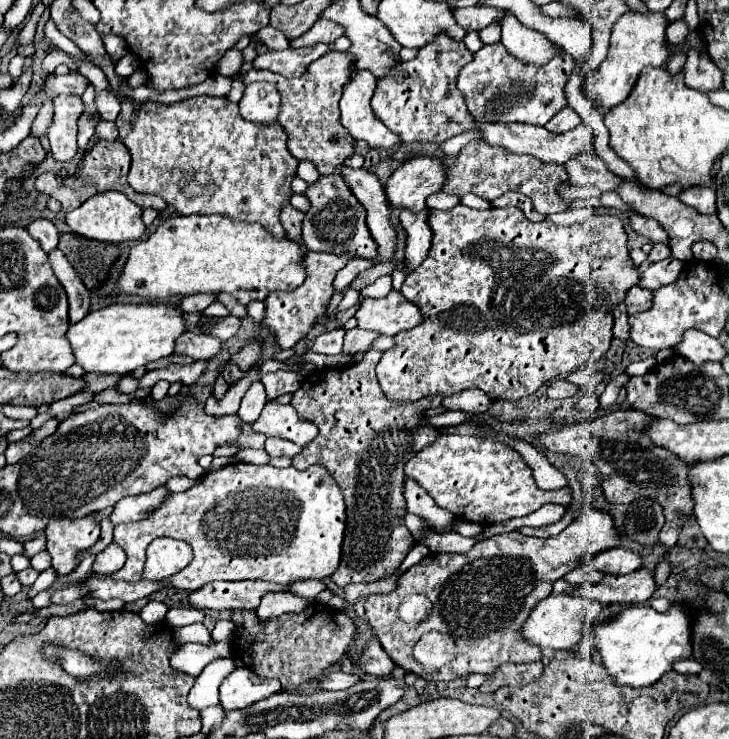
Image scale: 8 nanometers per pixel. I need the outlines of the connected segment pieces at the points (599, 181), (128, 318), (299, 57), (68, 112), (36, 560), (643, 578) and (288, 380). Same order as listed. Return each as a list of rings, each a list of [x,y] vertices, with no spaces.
[[[580,154],[580,158],[570,158],[566,164],[568,182],[574,186],[596,186],[600,192],[614,190],[620,178],[606,168],[598,156]]]
[[[112,304],[72,324],[66,340],[72,346],[76,364],[86,372],[122,376],[174,352],[174,340],[186,330],[180,314],[182,310],[172,304]]]
[[[314,44],[308,48],[288,48],[282,52],[266,52],[256,56],[256,60],[252,62],[254,68],[266,68],[272,70],[284,78],[298,78],[306,72],[308,64],[314,62],[316,58],[324,56],[330,46],[326,44]]]
[[[56,96],[54,98],[54,128],[48,130],[52,144],[52,156],[58,162],[68,162],[76,156],[78,120],[84,114],[84,102],[80,96]]]
[[[44,550],[44,552],[36,554],[34,558],[30,558],[30,564],[32,564],[32,568],[34,568],[34,570],[42,572],[42,570],[48,570],[48,568],[52,566],[52,560],[48,558],[48,552]]]
[[[636,570],[632,574],[606,574],[598,584],[582,588],[574,586],[570,596],[584,596],[598,600],[604,606],[610,604],[644,604],[656,590],[654,576],[648,570]]]
[[[278,370],[278,372],[264,374],[260,380],[262,380],[264,388],[266,388],[268,400],[274,400],[274,398],[280,396],[280,394],[294,392],[296,388],[300,388],[300,376],[298,376],[296,372],[284,372],[284,370]]]

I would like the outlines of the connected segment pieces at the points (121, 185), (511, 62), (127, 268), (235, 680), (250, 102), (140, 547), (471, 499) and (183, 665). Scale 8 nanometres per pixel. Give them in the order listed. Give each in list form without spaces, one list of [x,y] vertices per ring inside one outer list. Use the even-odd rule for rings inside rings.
[[[114,140],[114,142],[98,142],[92,146],[92,150],[84,152],[84,156],[80,158],[78,162],[78,168],[76,168],[76,178],[70,186],[61,184],[57,181],[57,177],[51,173],[43,173],[36,178],[35,188],[40,192],[46,192],[50,196],[54,196],[60,204],[62,204],[62,212],[72,212],[74,208],[78,208],[82,202],[86,202],[90,196],[98,194],[98,192],[106,192],[106,190],[118,190],[118,192],[124,192],[132,202],[136,202],[138,206],[146,208],[146,206],[152,206],[156,210],[162,210],[166,208],[166,202],[158,196],[152,196],[152,194],[140,194],[136,190],[132,190],[132,186],[128,186],[128,168],[130,168],[130,152],[128,148],[120,142],[120,140]]]
[[[502,42],[486,44],[476,54],[474,60],[462,68],[458,78],[458,90],[464,94],[468,112],[478,122],[522,122],[544,126],[568,106],[564,86],[574,72],[576,60],[556,46],[556,54],[544,66],[528,66],[520,58],[512,58],[504,50]]]
[[[170,216],[166,218],[148,238],[138,240],[128,254],[128,260],[122,268],[122,276],[116,286],[124,294],[138,296],[142,300],[180,300],[194,294],[232,294],[240,304],[252,300],[264,300],[274,290],[294,290],[304,282],[304,268],[298,266],[302,258],[300,244],[290,242],[288,238],[274,238],[260,224],[234,222],[224,216]]]
[[[236,668],[220,684],[220,706],[224,710],[242,710],[276,692],[280,692],[278,680],[264,680],[250,668]]]
[[[252,82],[246,86],[246,92],[240,100],[240,114],[252,122],[270,124],[278,118],[280,112],[280,94],[272,84]]]
[[[228,464],[216,472],[206,472],[196,486],[184,492],[170,492],[166,494],[164,502],[148,514],[140,522],[132,524],[118,524],[114,528],[114,542],[126,552],[126,564],[116,574],[92,574],[86,582],[59,590],[52,596],[54,604],[70,604],[84,598],[88,592],[88,582],[92,578],[116,578],[122,582],[140,582],[146,546],[158,536],[170,536],[184,540],[194,550],[194,560],[176,576],[168,578],[170,588],[178,590],[198,590],[206,582],[214,580],[266,580],[276,584],[288,584],[294,580],[316,578],[322,580],[332,576],[340,562],[340,546],[346,528],[346,504],[342,498],[342,490],[338,488],[336,480],[324,466],[310,466],[308,470],[296,468],[274,468],[270,464],[256,466],[256,464]]]
[[[442,434],[438,440],[424,450],[420,450],[408,464],[404,466],[406,476],[414,478],[424,490],[434,498],[434,502],[452,512],[458,520],[464,518],[466,522],[476,522],[480,526],[492,526],[496,522],[504,522],[516,516],[526,516],[536,512],[542,504],[548,502],[558,502],[568,506],[570,504],[570,488],[564,490],[540,490],[534,482],[532,470],[524,464],[520,454],[512,448],[508,448],[502,442],[492,442],[492,440],[482,440],[476,436],[458,436],[458,434]]]
[[[212,642],[210,646],[204,644],[182,644],[172,652],[170,666],[174,670],[182,670],[182,674],[188,674],[196,678],[204,666],[216,658],[222,656],[232,656],[232,642]]]

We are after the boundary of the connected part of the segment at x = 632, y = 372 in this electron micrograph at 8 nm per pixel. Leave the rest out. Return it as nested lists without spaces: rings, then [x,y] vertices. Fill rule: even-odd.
[[[648,357],[639,362],[634,362],[628,366],[626,373],[631,376],[644,375],[657,365],[655,357]]]

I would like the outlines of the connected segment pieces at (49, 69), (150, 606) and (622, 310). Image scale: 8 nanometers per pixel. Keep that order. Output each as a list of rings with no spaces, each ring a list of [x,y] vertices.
[[[62,50],[50,52],[50,54],[44,58],[42,68],[44,68],[44,72],[46,72],[46,74],[52,74],[52,72],[56,70],[56,66],[58,66],[58,64],[66,64],[70,70],[78,70],[78,66],[74,64],[74,60],[72,60],[66,52],[62,52]]]
[[[150,600],[150,602],[140,610],[140,618],[144,618],[144,622],[148,622],[148,624],[156,624],[156,622],[164,622],[166,612],[168,612],[166,604],[156,602],[156,600]]]
[[[618,304],[614,308],[614,328],[612,328],[612,334],[614,338],[620,338],[620,340],[628,340],[628,314],[626,314],[626,306],[624,304]]]

